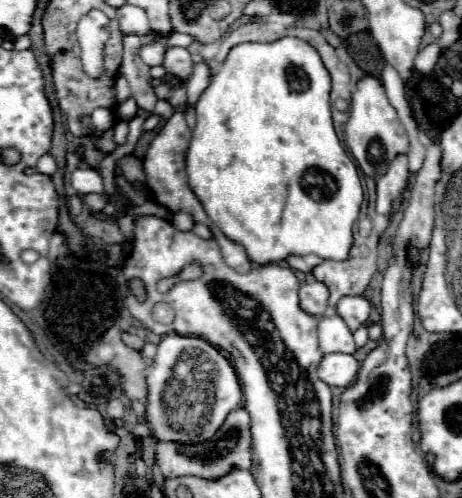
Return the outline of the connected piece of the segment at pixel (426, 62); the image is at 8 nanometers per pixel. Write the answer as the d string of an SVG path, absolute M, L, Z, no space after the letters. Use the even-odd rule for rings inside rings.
M436 42L424 46L424 48L418 52L416 60L414 60L416 70L418 70L420 74L428 74L428 72L432 72L432 68L434 68L434 64L438 62L440 54L442 54L442 50L440 50L440 46L438 46Z

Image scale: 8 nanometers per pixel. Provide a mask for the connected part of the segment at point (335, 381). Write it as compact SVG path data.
M324 354L318 364L318 378L328 386L346 388L358 374L360 364L350 354Z

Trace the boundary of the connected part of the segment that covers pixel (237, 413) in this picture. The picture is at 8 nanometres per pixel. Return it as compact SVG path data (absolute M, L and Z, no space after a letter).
M244 408L230 412L226 422L214 434L212 440L202 444L182 444L182 442L158 442L156 460L164 478L178 476L198 476L204 480L218 480L228 474L228 470L246 470L250 468L250 420Z

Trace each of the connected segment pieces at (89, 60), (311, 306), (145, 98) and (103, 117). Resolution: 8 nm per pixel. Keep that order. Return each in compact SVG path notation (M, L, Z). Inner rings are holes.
M92 10L78 22L78 42L82 48L84 72L100 76L104 72L104 44L110 36L110 20L104 12Z
M306 282L300 286L300 308L310 316L322 316L328 302L328 290L320 282Z
M124 34L124 56L122 56L122 66L120 74L126 76L132 96L136 98L138 106L142 106L146 112L154 110L156 106L156 94L152 88L152 76L150 76L150 66L146 66L140 58L140 48L152 42L154 36L138 36L138 34Z
M96 108L96 110L92 112L94 134L100 134L100 132L108 130L112 124L114 124L114 118L112 118L112 114L110 114L108 110L104 110L104 108Z

